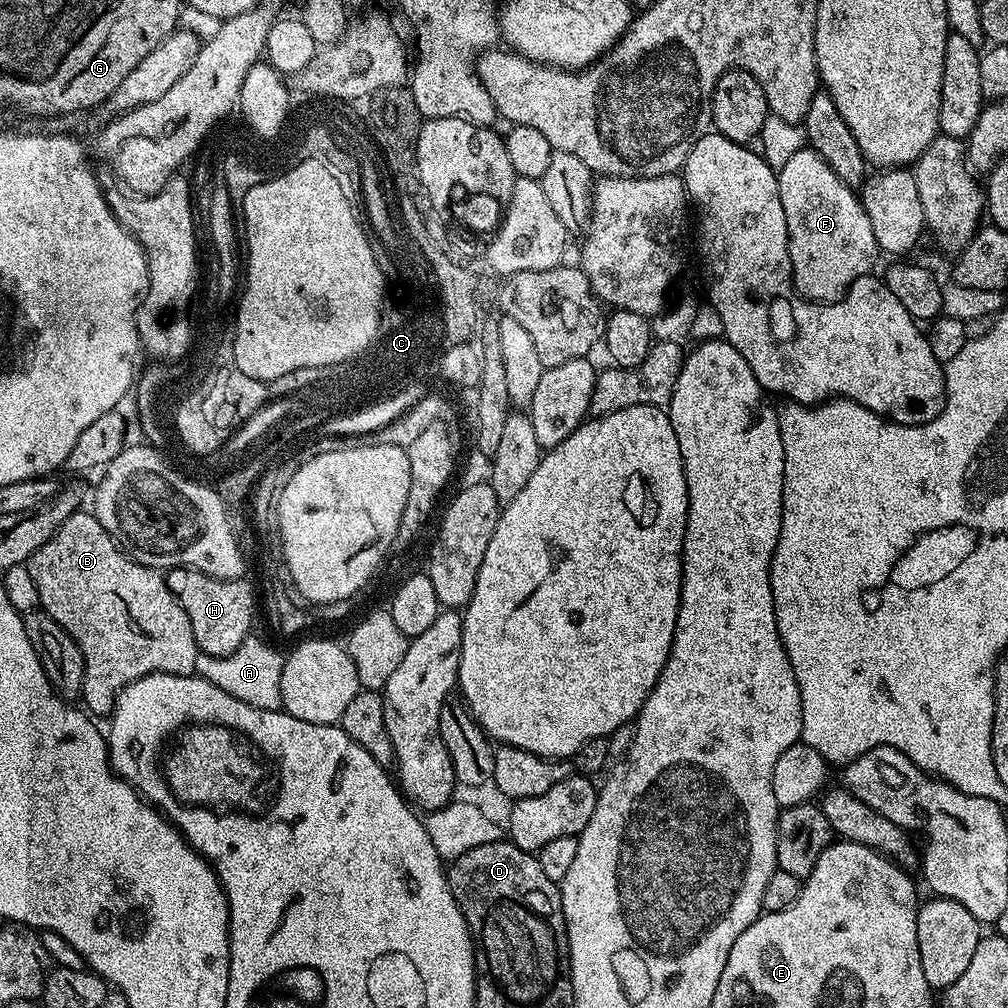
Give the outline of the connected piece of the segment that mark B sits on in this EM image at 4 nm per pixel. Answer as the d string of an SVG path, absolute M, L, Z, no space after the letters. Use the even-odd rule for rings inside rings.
M81 510L74 513L70 518L66 518L66 522L62 522L60 529L50 538L50 542L46 542L41 546L26 563L30 570L30 578L34 578L34 586L38 586L40 608L48 612L50 618L54 618L54 622L58 622L58 626L62 626L62 630L66 630L66 634L70 634L70 638L74 638L78 650L82 652L84 677L80 687L80 696L82 701L84 700L85 705L83 704L83 707L93 717L107 717L112 709L115 708L116 699L119 698L120 691L126 686L130 686L135 680L142 679L143 676L149 676L155 672L165 672L175 676L191 676L195 673L198 649L196 647L196 639L194 638L194 630L190 630L190 618L186 618L186 610L177 602L174 594L168 588L167 579L157 569L147 568L144 564L139 564L138 561L132 559L113 540L112 535L102 526L102 522L98 522L98 518L91 511Z

